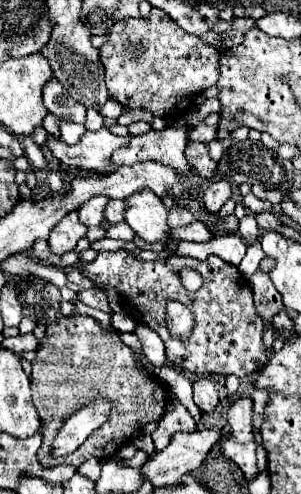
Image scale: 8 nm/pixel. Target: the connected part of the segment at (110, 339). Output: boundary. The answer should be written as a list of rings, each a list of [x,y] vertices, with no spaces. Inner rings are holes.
[[[82,314],[74,318],[62,316],[60,324],[52,324],[52,328],[46,328],[46,338],[36,352],[38,356],[32,362],[30,380],[32,402],[42,422],[40,432],[44,440],[38,450],[38,460],[44,468],[58,466],[62,462],[78,468],[88,458],[108,460],[122,448],[124,442],[136,436],[136,432],[142,426],[146,426],[150,420],[158,422],[162,418],[166,408],[164,386],[136,366],[132,350],[126,344],[122,344],[120,336],[114,330],[100,328],[94,318]],[[98,398],[110,402],[112,406],[106,424],[92,432],[84,440],[84,444],[80,444],[80,448],[70,456],[54,458],[50,454],[52,440],[56,438],[62,422]]]

